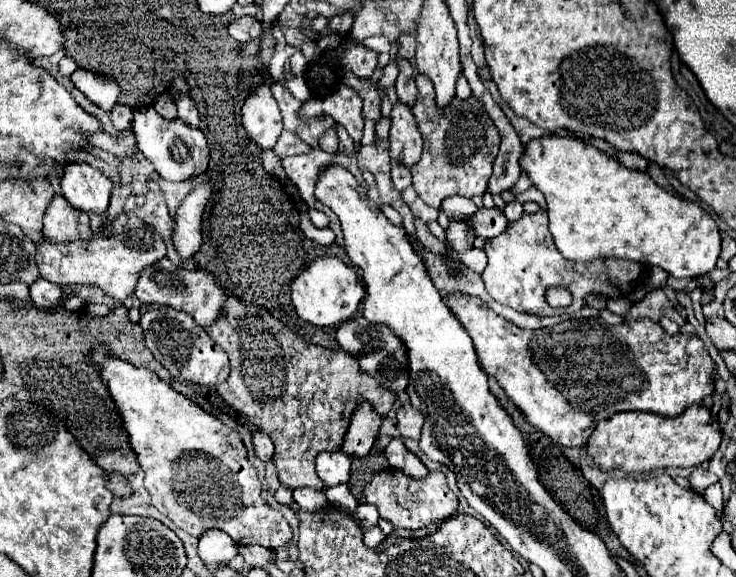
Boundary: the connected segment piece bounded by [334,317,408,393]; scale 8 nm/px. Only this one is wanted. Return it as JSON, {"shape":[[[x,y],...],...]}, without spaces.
{"shape":[[[356,317],[352,321],[344,321],[336,329],[334,339],[340,345],[340,349],[358,357],[358,365],[360,365],[362,373],[368,373],[370,377],[380,381],[380,385],[384,385],[386,389],[392,389],[394,393],[400,393],[406,389],[406,385],[408,385],[406,351],[404,351],[404,345],[400,343],[400,339],[396,339],[396,335],[386,325],[368,323],[368,321],[364,321],[364,317]]]}

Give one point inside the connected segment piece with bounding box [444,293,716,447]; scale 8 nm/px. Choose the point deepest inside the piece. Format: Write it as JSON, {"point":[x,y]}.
{"point":[566,378]}

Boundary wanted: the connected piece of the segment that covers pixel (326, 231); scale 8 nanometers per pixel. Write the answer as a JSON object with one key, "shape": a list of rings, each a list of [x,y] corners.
{"shape":[[[298,201],[298,213],[300,213],[300,227],[302,227],[302,231],[304,231],[304,235],[312,241],[316,243],[328,246],[335,242],[335,234],[332,229],[326,227],[324,229],[319,229],[318,227],[314,227],[314,223],[310,221],[310,217],[308,217],[308,205],[304,203],[304,201]]]}

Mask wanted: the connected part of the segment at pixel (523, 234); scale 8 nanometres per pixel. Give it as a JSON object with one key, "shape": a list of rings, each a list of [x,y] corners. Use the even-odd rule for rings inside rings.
{"shape":[[[538,211],[534,215],[522,215],[518,221],[510,221],[508,229],[498,237],[486,239],[484,247],[488,255],[488,265],[482,273],[486,291],[502,305],[508,305],[520,313],[532,315],[564,315],[576,313],[588,295],[602,295],[606,299],[628,297],[644,279],[644,265],[624,259],[604,259],[590,263],[564,261],[560,257],[552,235],[548,231],[548,215],[546,211]],[[550,287],[564,287],[572,293],[574,301],[568,307],[550,307],[546,301],[546,291]]]}

